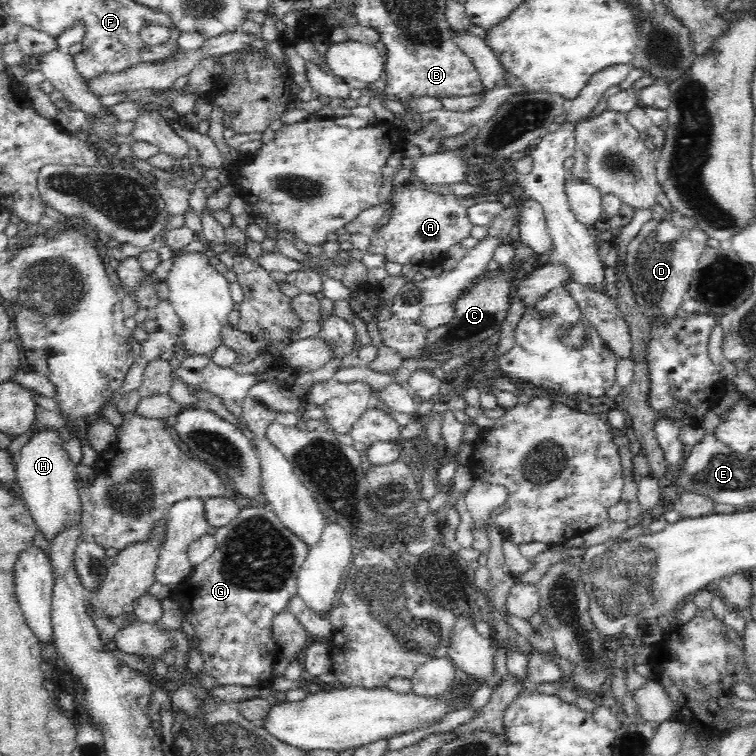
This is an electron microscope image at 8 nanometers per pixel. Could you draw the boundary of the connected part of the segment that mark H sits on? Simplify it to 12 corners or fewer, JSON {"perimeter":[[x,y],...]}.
{"perimeter":[[60,432],[24,445],[17,483],[48,540],[81,518]]}

